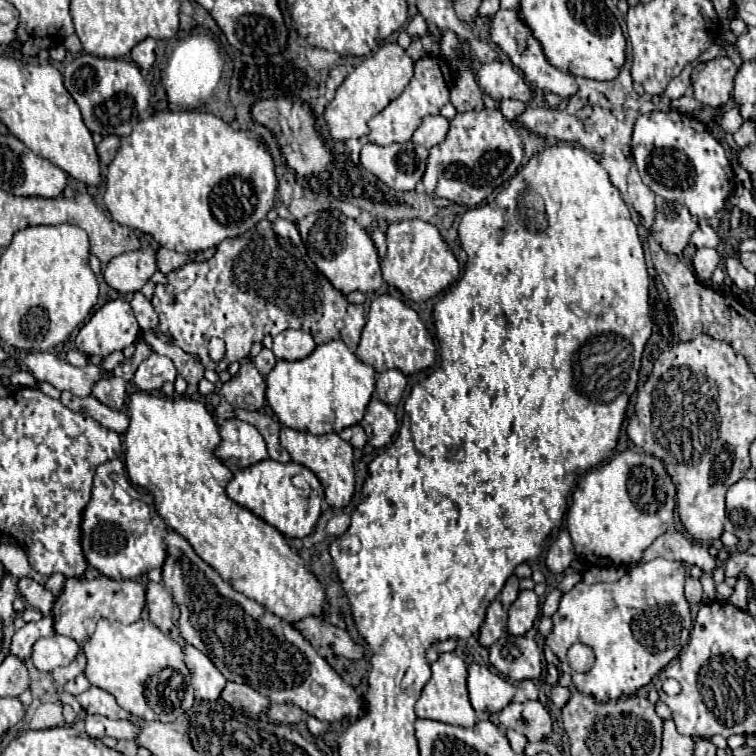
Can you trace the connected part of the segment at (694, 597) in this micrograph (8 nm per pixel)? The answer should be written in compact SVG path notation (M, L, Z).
M687 579L687 583L685 583L685 597L687 597L687 601L689 603L699 603L701 601L701 595L703 595L703 591L701 591L701 583L699 583L699 579Z

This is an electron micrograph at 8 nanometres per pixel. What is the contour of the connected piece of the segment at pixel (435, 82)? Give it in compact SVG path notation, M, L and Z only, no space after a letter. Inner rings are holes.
M421 57L415 61L415 75L411 77L407 89L391 101L379 115L375 115L369 121L369 141L377 145L391 145L391 143L405 143L411 139L415 129L421 125L423 117L427 115L439 115L441 107L449 103L449 83L445 79L445 73L441 65L447 67L447 73L451 73L449 65L441 57Z

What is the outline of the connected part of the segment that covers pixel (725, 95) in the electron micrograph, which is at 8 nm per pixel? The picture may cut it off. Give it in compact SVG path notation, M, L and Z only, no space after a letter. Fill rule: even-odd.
M725 55L709 61L693 81L693 97L705 107L723 107L731 99L735 73L737 67Z

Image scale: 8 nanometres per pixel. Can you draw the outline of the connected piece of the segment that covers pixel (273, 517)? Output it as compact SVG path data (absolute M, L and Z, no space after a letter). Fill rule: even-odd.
M265 459L243 471L237 471L227 485L227 495L241 507L279 529L285 537L305 537L313 531L322 513L323 487L315 473L299 463L279 463ZM303 481L303 483L301 483Z

